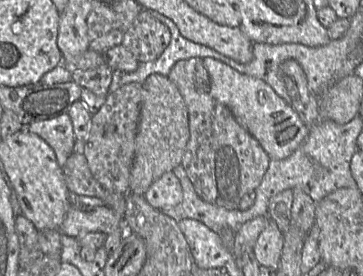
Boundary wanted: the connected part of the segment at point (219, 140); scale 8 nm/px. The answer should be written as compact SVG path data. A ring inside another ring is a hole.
M202 58L179 60L169 79L180 91L188 112L189 140L181 161L197 195L210 204L238 209L240 199L261 183L270 157L259 142L210 94L210 78Z

